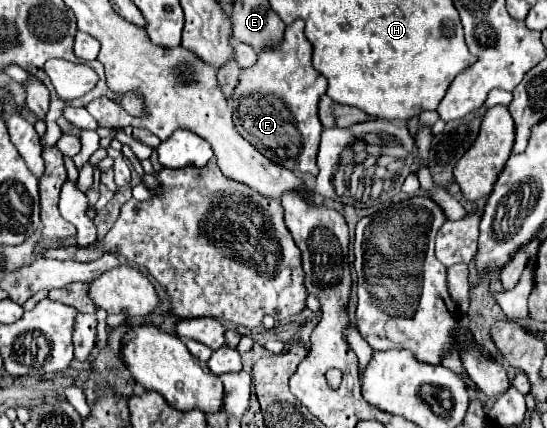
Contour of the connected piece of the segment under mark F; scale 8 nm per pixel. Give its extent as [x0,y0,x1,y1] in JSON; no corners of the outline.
[233,19,327,175]

